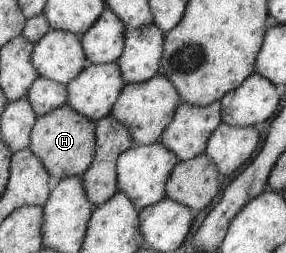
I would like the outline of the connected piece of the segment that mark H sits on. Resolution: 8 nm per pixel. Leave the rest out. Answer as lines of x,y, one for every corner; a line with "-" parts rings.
66,104
39,116
31,133
29,148
44,162
55,181
83,176
94,163
97,148
97,122

